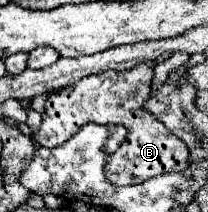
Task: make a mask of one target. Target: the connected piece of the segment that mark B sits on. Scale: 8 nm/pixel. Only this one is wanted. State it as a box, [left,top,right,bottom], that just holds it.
[38,62,188,186]

